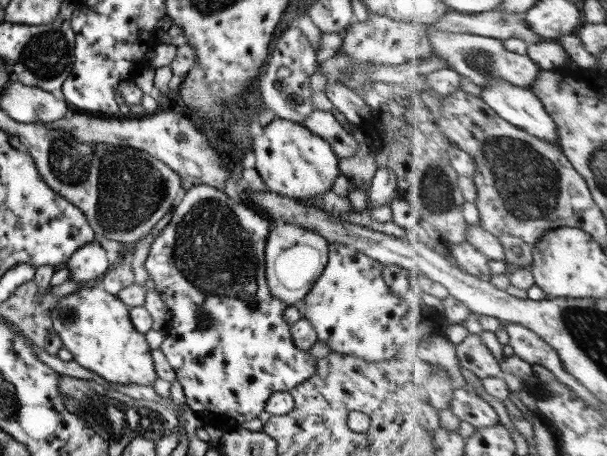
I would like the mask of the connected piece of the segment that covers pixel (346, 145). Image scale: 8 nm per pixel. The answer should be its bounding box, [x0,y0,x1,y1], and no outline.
[301,110,359,159]

